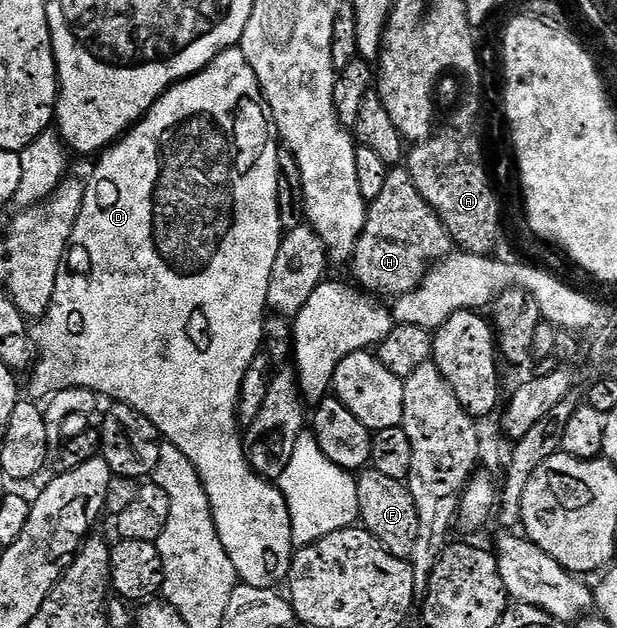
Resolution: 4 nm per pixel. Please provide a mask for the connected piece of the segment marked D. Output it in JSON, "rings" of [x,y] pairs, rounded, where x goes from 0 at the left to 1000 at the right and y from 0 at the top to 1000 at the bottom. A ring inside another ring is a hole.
{"rings":[[[373,73],[379,75],[357,83],[323,119],[314,119],[284,139],[280,134],[274,148],[264,153],[263,164],[282,170],[282,177],[245,175],[216,204],[209,220],[173,234],[157,248],[159,268],[147,275],[146,287],[141,283],[136,291],[139,312],[113,379],[115,390],[104,414],[104,430],[94,439],[91,467],[81,490],[75,494],[71,506],[53,529],[58,570],[52,586],[55,611],[50,613],[49,623],[57,629],[50,629],[57,637],[68,639],[88,624],[138,616],[165,632],[180,629],[180,637],[206,642],[209,648],[233,658],[233,664],[240,664],[240,670],[253,677],[264,701],[292,715],[321,748],[321,758],[335,782],[357,861],[381,900],[387,924],[410,935],[444,938],[452,933],[449,928],[455,922],[459,927],[468,917],[470,893],[480,876],[470,834],[470,812],[464,793],[457,788],[457,777],[405,745],[405,737],[399,732],[395,693],[389,680],[386,686],[386,658],[389,659],[392,615],[399,596],[410,572],[428,553],[425,522],[428,503],[434,495],[434,454],[441,447],[447,403],[454,396],[460,373],[451,331],[451,253],[444,247],[431,248],[438,240],[438,226],[446,226],[447,204],[431,158],[415,129],[415,116],[408,104],[402,104],[402,91],[395,91],[391,73]]]}

